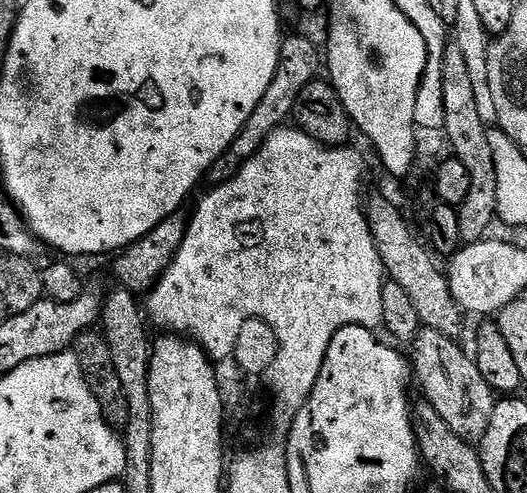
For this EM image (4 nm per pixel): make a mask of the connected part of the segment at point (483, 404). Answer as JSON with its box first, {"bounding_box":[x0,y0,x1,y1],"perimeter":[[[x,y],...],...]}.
{"bounding_box":[409,327,497,442],"perimeter":[[[420,327],[414,340],[409,345],[409,363],[413,369],[414,379],[417,381],[417,388],[421,391],[422,399],[429,401],[433,410],[441,414],[441,419],[457,434],[457,438],[468,442],[478,442],[483,439],[485,430],[489,430],[489,418],[493,414],[497,403],[496,393],[491,391],[490,386],[481,378],[481,370],[477,370],[474,359],[467,356],[458,348],[456,341],[450,336],[437,334],[437,330]]]}

